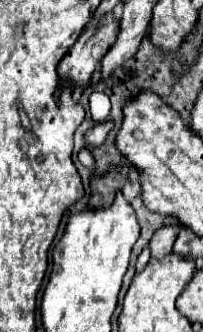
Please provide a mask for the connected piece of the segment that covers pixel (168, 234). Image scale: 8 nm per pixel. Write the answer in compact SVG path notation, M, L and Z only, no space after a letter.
M161 227L153 235L153 239L149 241L151 257L165 257L165 255L169 255L171 249L173 249L177 233L179 233L179 227Z

